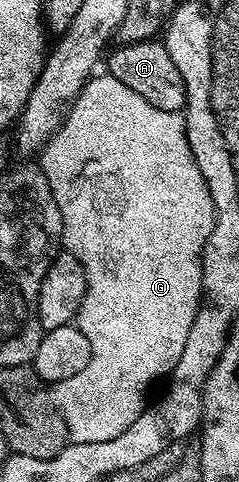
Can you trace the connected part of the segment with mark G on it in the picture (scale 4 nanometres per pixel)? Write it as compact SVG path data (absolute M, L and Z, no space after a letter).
M107 72L100 73L88 79L76 101L69 105L68 113L64 115L63 126L49 138L47 146L38 158L38 165L43 170L46 180L50 180L54 200L62 212L63 249L84 265L84 275L88 285L88 291L82 300L80 311L76 314L74 325L82 332L82 336L86 336L86 340L90 340L92 349L90 364L86 364L86 368L82 368L78 376L70 376L70 380L62 380L54 386L54 401L60 415L66 420L69 439L78 444L102 444L106 440L114 440L114 436L122 436L122 432L126 432L126 428L130 428L130 424L134 424L134 420L138 420L138 416L146 408L144 397L147 396L148 389L160 377L163 379L171 375L178 360L182 360L182 348L186 348L186 336L190 336L190 328L200 310L200 299L204 293L200 257L204 254L204 245L206 240L210 240L216 223L214 200L190 152L183 113L162 112L162 108L154 108L154 104L142 100L138 92L126 88L122 80L114 80L114 76Z

